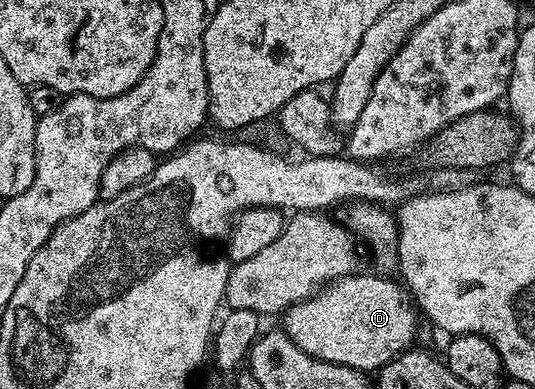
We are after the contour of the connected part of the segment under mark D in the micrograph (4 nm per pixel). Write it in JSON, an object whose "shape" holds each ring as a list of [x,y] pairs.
{"shape":[[[357,271],[350,277],[324,285],[309,300],[291,306],[282,314],[283,332],[297,343],[297,347],[301,347],[301,351],[325,363],[378,371],[400,353],[412,348],[414,341],[411,340],[415,337],[420,318],[406,288],[395,286],[390,276],[370,277],[363,272]]]}

